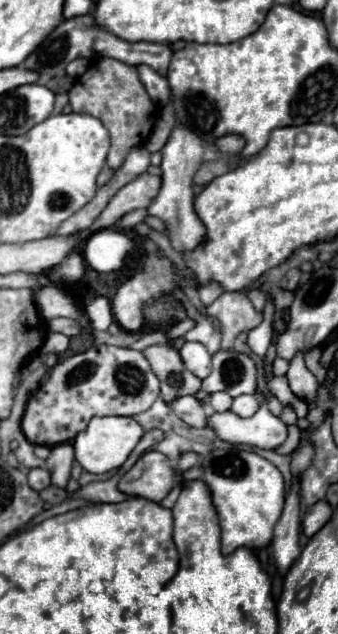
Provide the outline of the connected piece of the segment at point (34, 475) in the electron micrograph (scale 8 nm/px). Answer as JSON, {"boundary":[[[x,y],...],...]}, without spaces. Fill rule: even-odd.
{"boundary":[[[31,469],[29,471],[29,487],[35,491],[43,491],[51,485],[51,477],[47,469]]]}

